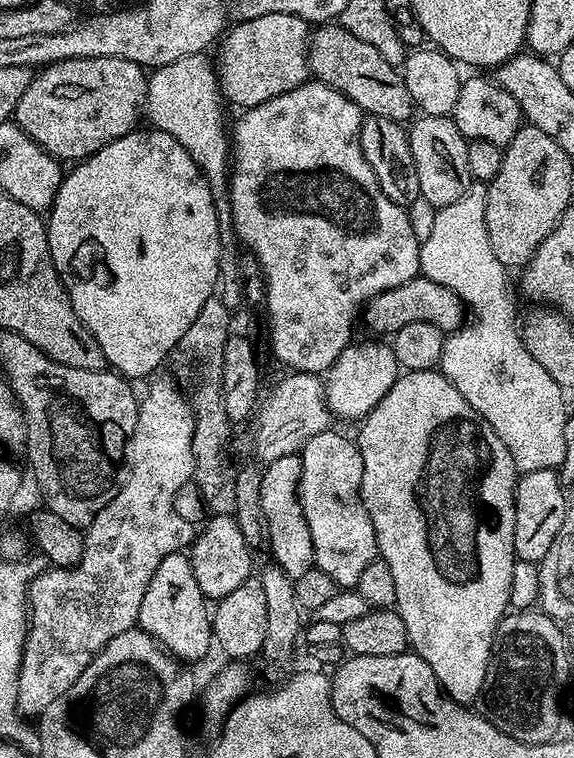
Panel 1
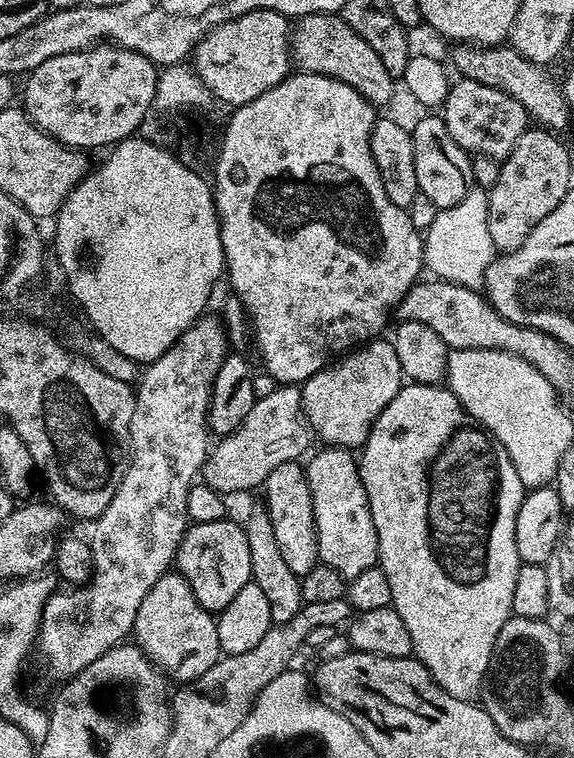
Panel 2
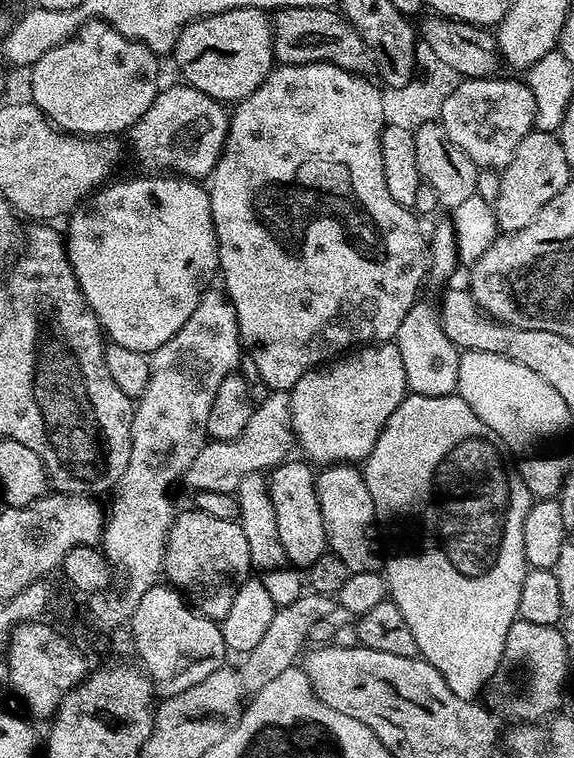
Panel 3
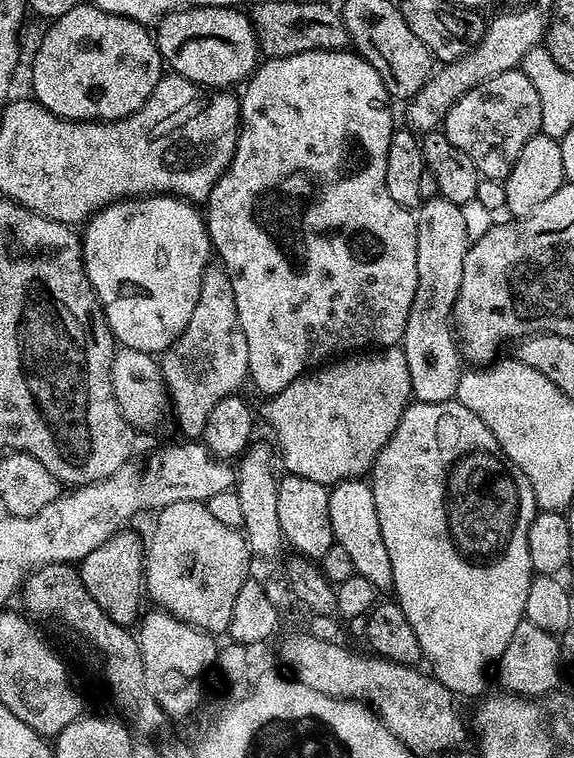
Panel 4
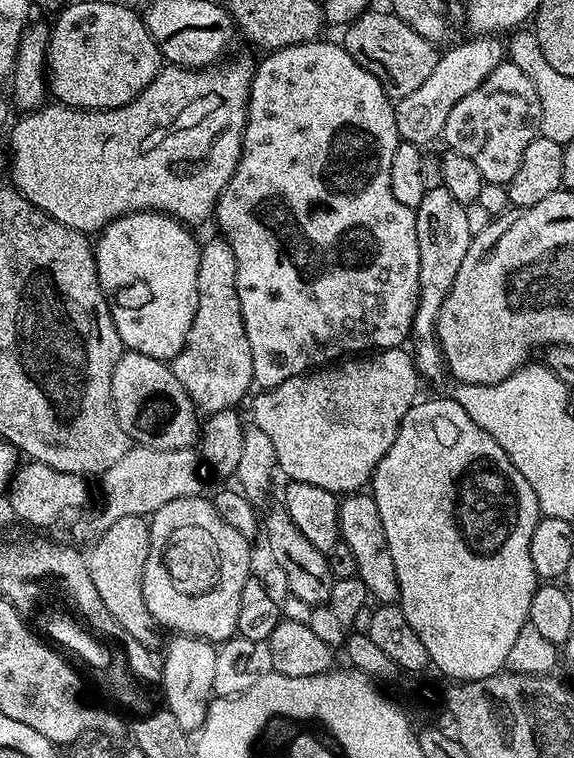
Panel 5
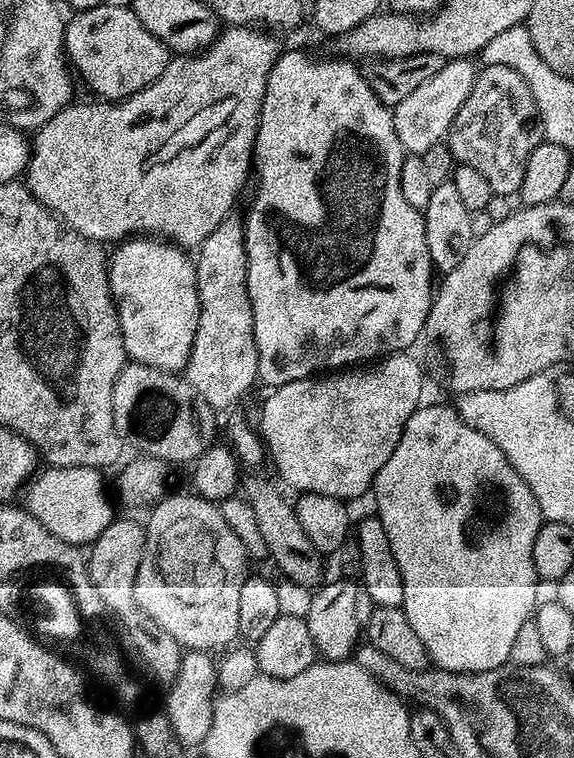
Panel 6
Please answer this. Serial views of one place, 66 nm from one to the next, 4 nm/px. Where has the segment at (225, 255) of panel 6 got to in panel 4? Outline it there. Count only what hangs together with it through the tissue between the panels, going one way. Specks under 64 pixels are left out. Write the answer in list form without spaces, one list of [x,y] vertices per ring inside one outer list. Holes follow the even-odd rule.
[[[209,266],[204,271],[202,286],[198,294],[198,306],[194,306],[194,314],[190,314],[190,322],[186,322],[186,330],[159,357],[160,369],[164,382],[168,386],[171,407],[176,420],[185,432],[185,437],[203,437],[206,418],[222,398],[241,391],[240,387],[248,380],[248,351],[246,350],[246,334],[242,334],[242,326],[238,322],[238,306],[234,306],[234,286],[230,286],[230,278],[223,267]]]

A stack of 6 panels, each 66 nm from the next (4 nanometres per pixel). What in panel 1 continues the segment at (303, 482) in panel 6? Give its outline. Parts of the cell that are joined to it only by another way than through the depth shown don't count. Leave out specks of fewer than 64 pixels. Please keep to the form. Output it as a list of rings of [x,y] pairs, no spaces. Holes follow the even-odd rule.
[[[368,338],[365,344],[353,342],[346,350],[338,354],[338,358],[330,365],[323,381],[324,398],[333,417],[341,416],[344,420],[356,420],[368,415],[382,398],[394,386],[396,377],[401,375],[400,363],[396,360],[396,352],[391,343],[380,338]]]

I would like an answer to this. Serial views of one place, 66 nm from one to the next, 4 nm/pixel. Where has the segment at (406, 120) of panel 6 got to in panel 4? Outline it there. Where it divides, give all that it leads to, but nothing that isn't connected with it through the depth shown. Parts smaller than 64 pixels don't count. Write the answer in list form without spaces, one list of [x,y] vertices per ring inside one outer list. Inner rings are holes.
[[[516,8],[513,12],[504,12],[501,16],[489,19],[484,39],[472,51],[462,58],[437,67],[422,90],[407,101],[407,127],[417,134],[437,131],[443,125],[446,114],[462,94],[484,80],[494,78],[494,74],[508,72],[511,68],[520,68],[525,54],[543,41],[546,31],[546,12],[540,8]]]

